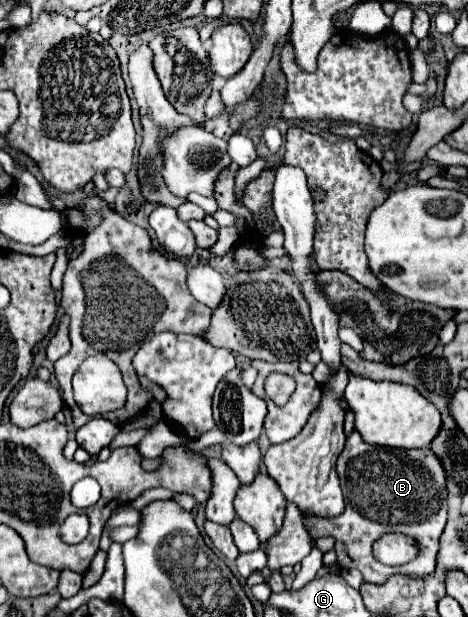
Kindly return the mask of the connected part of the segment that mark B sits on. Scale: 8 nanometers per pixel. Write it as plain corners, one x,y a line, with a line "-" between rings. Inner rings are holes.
354,429
348,435
346,447
338,457
336,471
344,491
346,509
342,515
332,519
304,513
304,527
308,529
310,537
334,537
338,567
358,569
364,575
364,581
368,583
384,585
384,581
388,581
390,575
432,575
436,571
438,539
444,531
448,515
446,473
438,457
430,449
390,451
378,445
368,445
-
382,533
406,533
414,537
420,543
418,559
402,567
388,567
376,561
372,555
372,543

